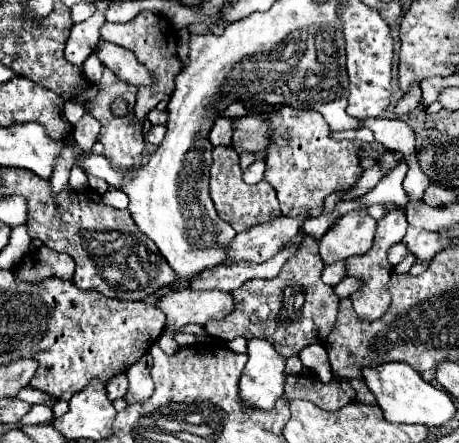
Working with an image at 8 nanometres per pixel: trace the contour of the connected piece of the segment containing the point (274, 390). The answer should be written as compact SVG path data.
M251 338L247 344L247 366L239 382L239 396L247 406L271 410L285 386L285 358L265 338Z

